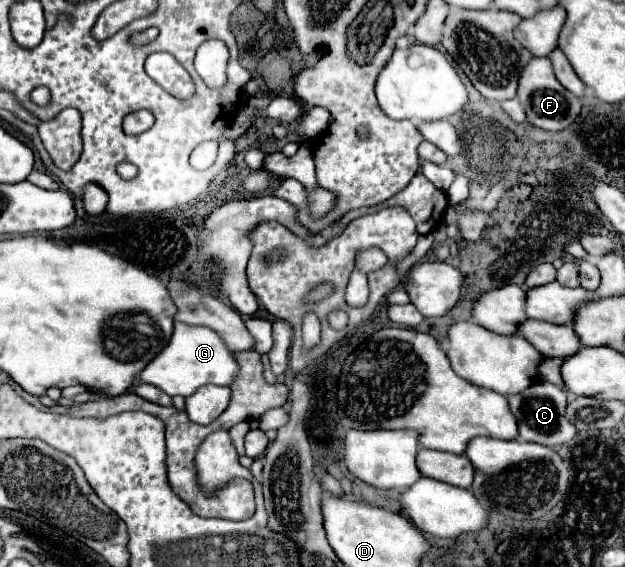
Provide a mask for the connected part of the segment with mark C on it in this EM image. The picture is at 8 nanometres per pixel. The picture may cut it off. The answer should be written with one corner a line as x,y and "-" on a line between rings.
536,381
532,389
518,393
516,397
508,397
512,413
518,417
520,441
532,441
546,447
556,447
568,443
576,435
576,427
566,419
566,391
548,381

